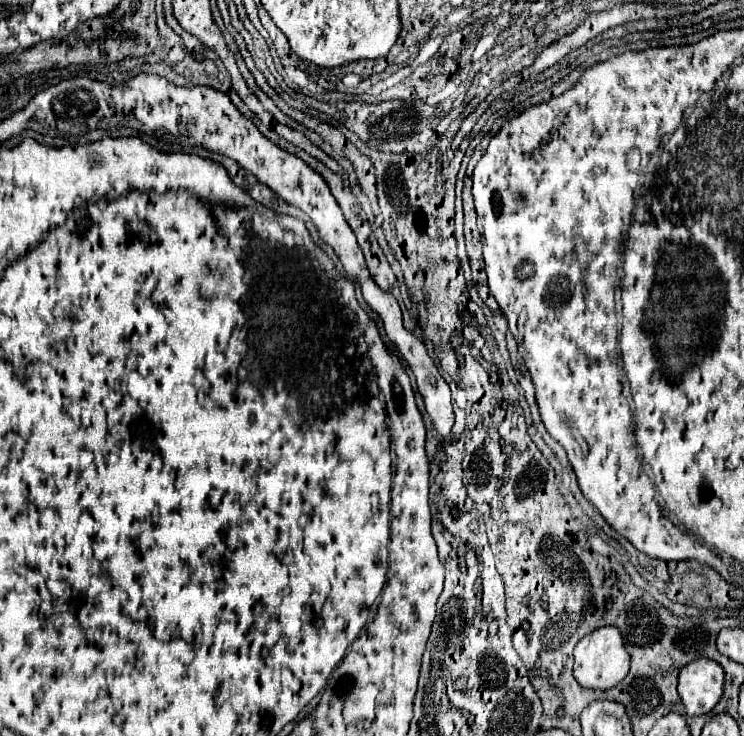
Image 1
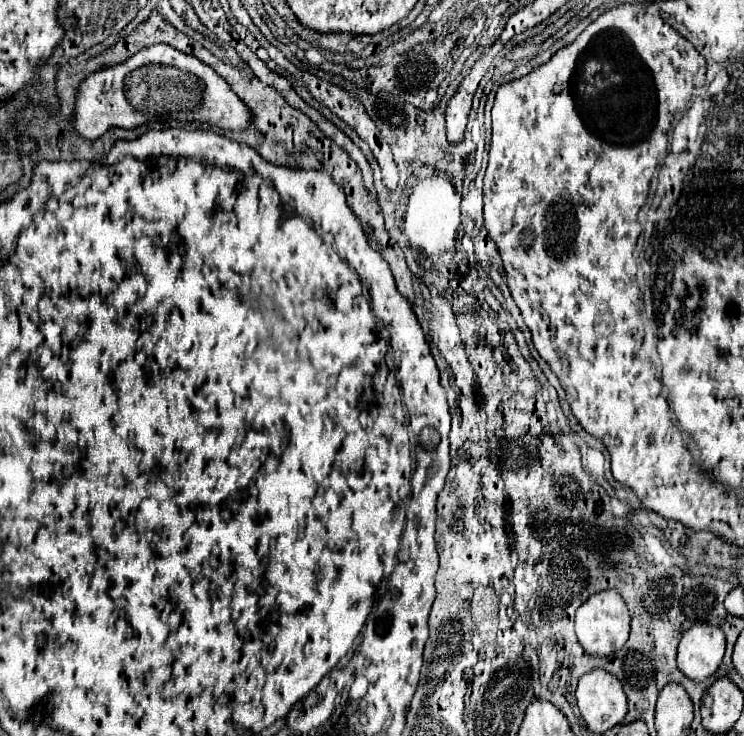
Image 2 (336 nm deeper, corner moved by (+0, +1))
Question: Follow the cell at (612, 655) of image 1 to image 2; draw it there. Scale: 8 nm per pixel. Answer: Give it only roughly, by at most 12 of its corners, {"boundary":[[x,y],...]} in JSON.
{"boundary":[[615,591],[591,595],[575,633],[589,655],[609,657],[629,637],[629,611]]}

